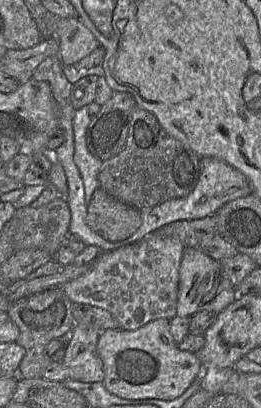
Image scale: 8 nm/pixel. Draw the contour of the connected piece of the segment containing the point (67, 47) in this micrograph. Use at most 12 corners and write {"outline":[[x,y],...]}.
{"outline":[[78,17],[57,18],[55,37],[63,65],[100,47]]}

